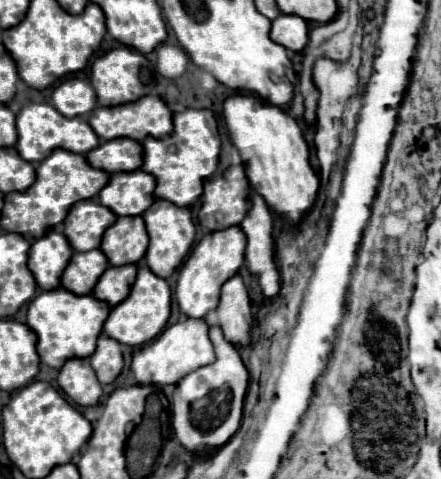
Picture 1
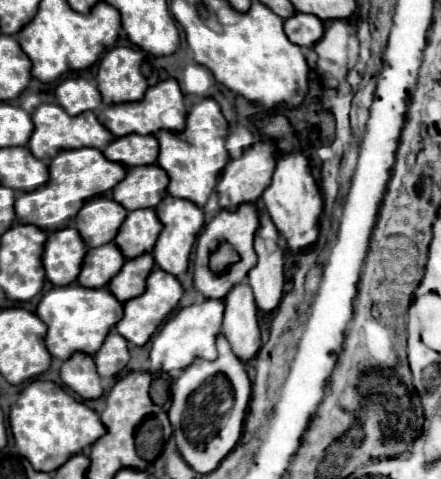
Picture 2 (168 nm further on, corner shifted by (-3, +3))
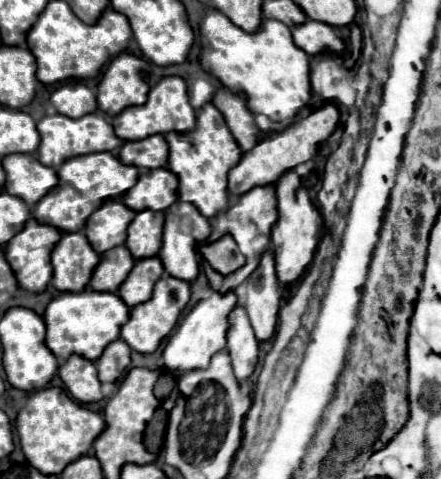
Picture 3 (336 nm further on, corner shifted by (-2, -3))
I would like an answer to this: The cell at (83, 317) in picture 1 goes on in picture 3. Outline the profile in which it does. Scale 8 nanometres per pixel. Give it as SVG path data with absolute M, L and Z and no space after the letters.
M84 289L80 293L62 293L56 297L44 313L48 327L46 345L48 349L62 359L68 359L72 353L84 355L90 361L96 361L104 347L120 337L120 327L128 321L130 307L116 293L100 293Z

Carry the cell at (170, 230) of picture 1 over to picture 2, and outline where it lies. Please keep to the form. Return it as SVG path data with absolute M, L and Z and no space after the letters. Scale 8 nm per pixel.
M167 195L157 207L155 207L155 213L163 225L163 231L159 233L159 239L155 243L155 249L153 249L153 259L155 263L171 273L171 275L179 275L179 273L185 273L187 267L189 267L189 255L191 255L191 247L203 227L203 211L191 203L191 201L185 201L185 199L177 199L177 197L171 197Z

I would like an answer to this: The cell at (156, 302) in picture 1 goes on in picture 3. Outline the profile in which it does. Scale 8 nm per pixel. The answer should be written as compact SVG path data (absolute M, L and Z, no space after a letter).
M164 273L164 277L160 277L160 281L154 285L154 297L130 309L130 321L122 327L122 339L138 353L154 353L160 347L162 339L168 337L168 333L174 329L182 309L190 301L190 295L192 291L188 281Z

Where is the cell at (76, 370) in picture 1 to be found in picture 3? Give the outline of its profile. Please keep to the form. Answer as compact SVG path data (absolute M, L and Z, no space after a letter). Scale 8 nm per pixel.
M70 355L66 359L66 363L58 369L58 375L76 401L94 403L94 401L102 399L98 373L96 373L96 367L92 361L84 359L80 355Z

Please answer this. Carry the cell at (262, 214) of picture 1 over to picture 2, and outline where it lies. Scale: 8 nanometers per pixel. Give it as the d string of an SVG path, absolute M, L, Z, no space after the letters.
M259 211L259 229L255 233L255 253L259 261L249 271L247 279L261 311L273 311L283 295L285 259L284 251L277 245L277 237L279 231L269 213Z

